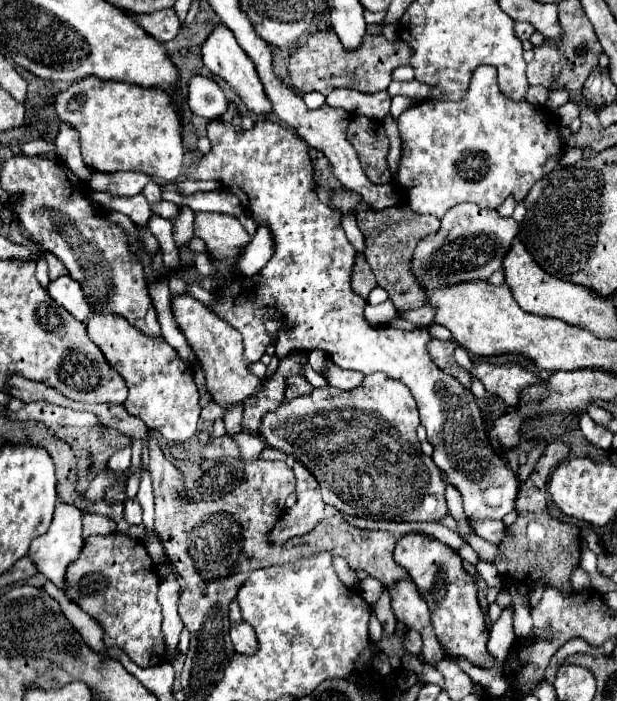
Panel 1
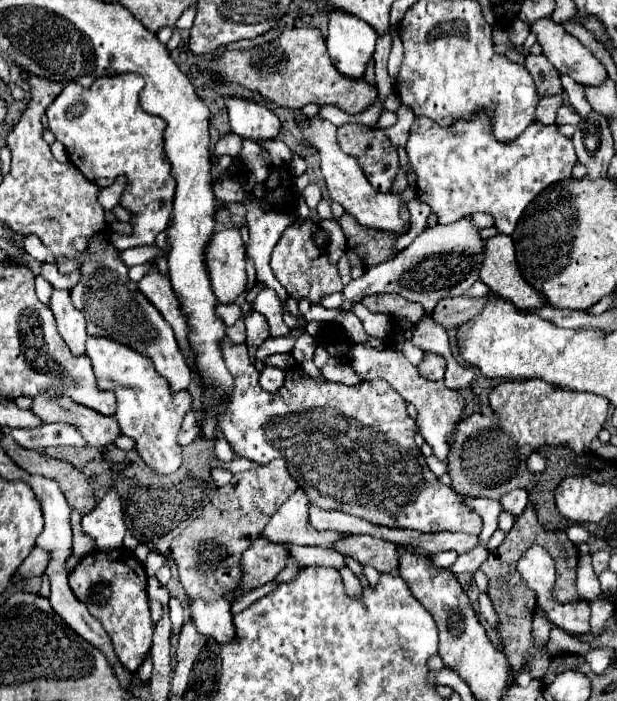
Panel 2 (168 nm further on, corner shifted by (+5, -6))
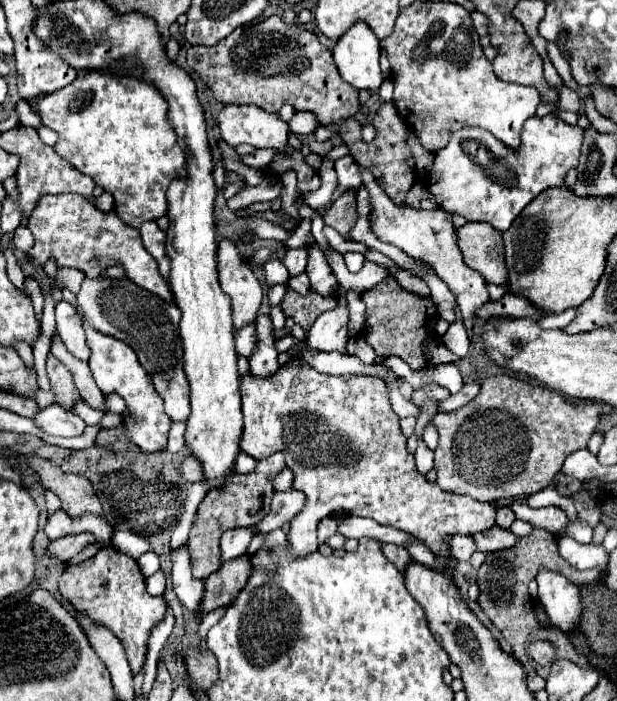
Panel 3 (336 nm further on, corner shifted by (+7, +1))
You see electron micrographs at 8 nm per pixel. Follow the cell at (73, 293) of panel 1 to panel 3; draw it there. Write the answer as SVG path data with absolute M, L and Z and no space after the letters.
M59 301L55 307L57 315L57 335L65 343L67 351L75 355L81 361L89 359L89 347L85 345L85 331L83 331L83 319L79 317L77 309L67 303Z

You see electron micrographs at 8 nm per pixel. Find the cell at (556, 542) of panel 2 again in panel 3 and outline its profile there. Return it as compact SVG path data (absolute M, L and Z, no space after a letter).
M533 529L529 535L525 537L519 537L517 543L509 549L503 549L503 551L497 551L493 555L489 555L489 561L483 561L483 565L479 567L477 571L477 583L479 583L479 589L481 589L481 595L479 595L479 605L481 609L485 611L485 615L493 621L493 625L503 633L503 637L509 641L511 649L513 649L513 657L519 659L527 671L529 677L535 677L535 667L531 665L531 657L527 655L527 639L533 631L541 629L539 627L539 621L533 613L533 605L531 605L531 599L529 595L525 593L527 591L527 585L529 581L535 577L537 569L545 565L547 569L553 569L557 573L567 573L565 577L569 577L569 581L573 585L593 585L599 581L601 573L581 573L577 569L573 569L557 551L557 537L543 531L543 529Z

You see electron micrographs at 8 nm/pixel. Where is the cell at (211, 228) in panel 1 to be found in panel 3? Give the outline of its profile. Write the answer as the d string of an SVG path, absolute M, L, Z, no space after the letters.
M231 239L219 241L217 261L221 289L231 297L233 327L241 329L255 321L263 299L263 287L249 269L249 265L245 263L235 241Z

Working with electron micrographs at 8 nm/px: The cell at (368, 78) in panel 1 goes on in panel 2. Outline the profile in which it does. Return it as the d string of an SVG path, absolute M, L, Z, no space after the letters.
M285 28L271 42L245 50L227 50L225 54L209 60L207 74L213 82L241 84L251 92L259 92L277 106L293 110L299 110L305 104L329 104L347 114L359 114L367 110L377 96L377 90L365 80L351 80L337 72L327 56L325 38L317 28Z

